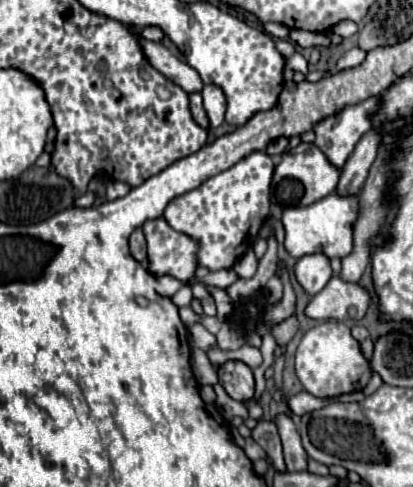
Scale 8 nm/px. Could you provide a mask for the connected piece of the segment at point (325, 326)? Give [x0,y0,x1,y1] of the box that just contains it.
[296,320,370,398]

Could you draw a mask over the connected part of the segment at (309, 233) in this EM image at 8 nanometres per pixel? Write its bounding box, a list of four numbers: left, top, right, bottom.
[282,192,360,258]

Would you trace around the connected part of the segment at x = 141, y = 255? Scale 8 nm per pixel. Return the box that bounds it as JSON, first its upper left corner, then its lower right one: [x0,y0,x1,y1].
[130,228,146,262]

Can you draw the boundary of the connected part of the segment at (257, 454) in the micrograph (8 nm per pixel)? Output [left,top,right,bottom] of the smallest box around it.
[243,437,266,461]

